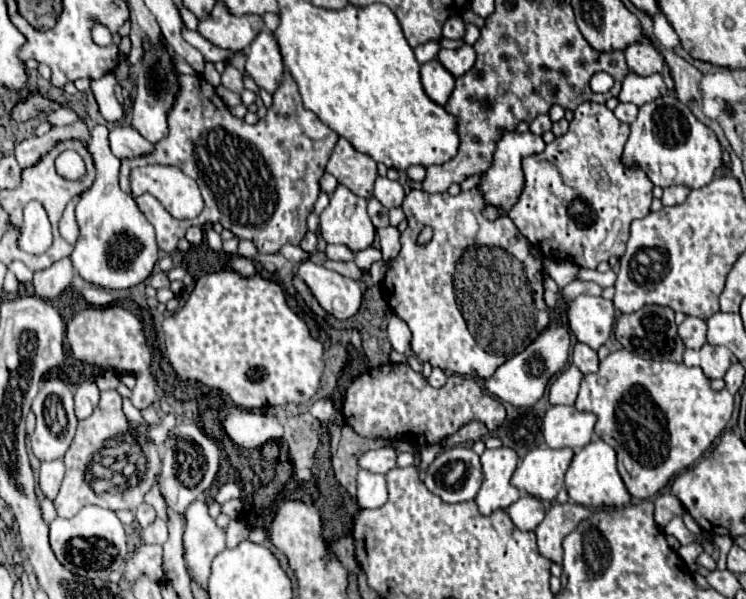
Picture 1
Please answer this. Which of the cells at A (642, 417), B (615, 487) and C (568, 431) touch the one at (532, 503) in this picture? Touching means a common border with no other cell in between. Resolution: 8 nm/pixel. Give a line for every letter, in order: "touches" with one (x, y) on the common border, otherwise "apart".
A: apart
B: apart
C: apart

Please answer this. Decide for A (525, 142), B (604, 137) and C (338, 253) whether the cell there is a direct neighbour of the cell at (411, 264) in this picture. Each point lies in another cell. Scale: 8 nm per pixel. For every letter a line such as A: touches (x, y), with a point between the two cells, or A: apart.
A: touches (482, 194)
B: touches (519, 230)
C: apart

